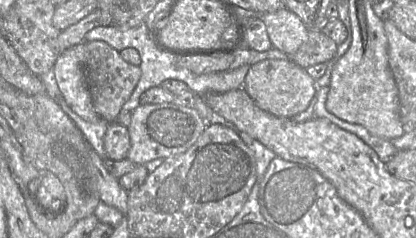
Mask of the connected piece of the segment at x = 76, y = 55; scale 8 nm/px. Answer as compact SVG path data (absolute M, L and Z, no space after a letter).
M83 41L61 52L53 66L58 88L68 106L82 119L97 122L102 119L94 110L87 85L84 65L87 59Z

